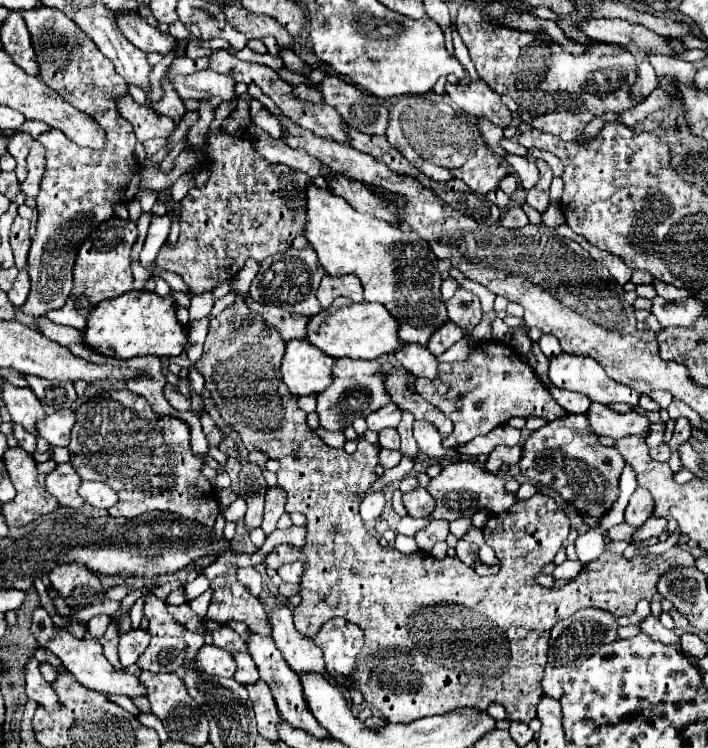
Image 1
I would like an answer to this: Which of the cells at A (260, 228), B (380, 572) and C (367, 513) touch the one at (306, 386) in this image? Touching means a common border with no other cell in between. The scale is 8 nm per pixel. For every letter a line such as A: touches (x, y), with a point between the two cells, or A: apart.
A: apart
B: touches (281, 376)
C: apart

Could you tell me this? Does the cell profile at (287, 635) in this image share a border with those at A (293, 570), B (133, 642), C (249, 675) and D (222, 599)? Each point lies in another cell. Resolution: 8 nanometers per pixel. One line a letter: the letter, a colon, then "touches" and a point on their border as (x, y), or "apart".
A: apart
B: apart
C: apart
D: touches (268, 622)

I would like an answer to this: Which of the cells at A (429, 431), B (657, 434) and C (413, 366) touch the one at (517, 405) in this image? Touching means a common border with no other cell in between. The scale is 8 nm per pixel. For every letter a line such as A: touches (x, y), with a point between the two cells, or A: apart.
A: touches (445, 447)
B: apart
C: touches (429, 378)

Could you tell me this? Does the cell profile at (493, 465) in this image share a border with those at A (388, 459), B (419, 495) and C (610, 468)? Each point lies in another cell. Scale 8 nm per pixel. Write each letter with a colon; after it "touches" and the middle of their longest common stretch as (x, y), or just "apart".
A: apart
B: apart
C: touches (521, 456)

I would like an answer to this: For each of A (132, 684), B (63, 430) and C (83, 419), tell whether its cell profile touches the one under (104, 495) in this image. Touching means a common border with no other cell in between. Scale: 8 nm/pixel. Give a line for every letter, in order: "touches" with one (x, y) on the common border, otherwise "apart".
A: apart
B: apart
C: touches (107, 485)

